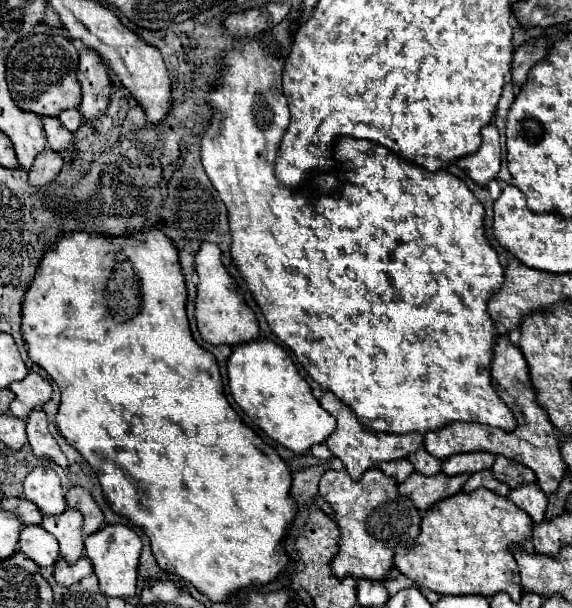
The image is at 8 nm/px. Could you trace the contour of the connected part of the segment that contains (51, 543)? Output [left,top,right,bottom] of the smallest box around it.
[20,526,60,566]

